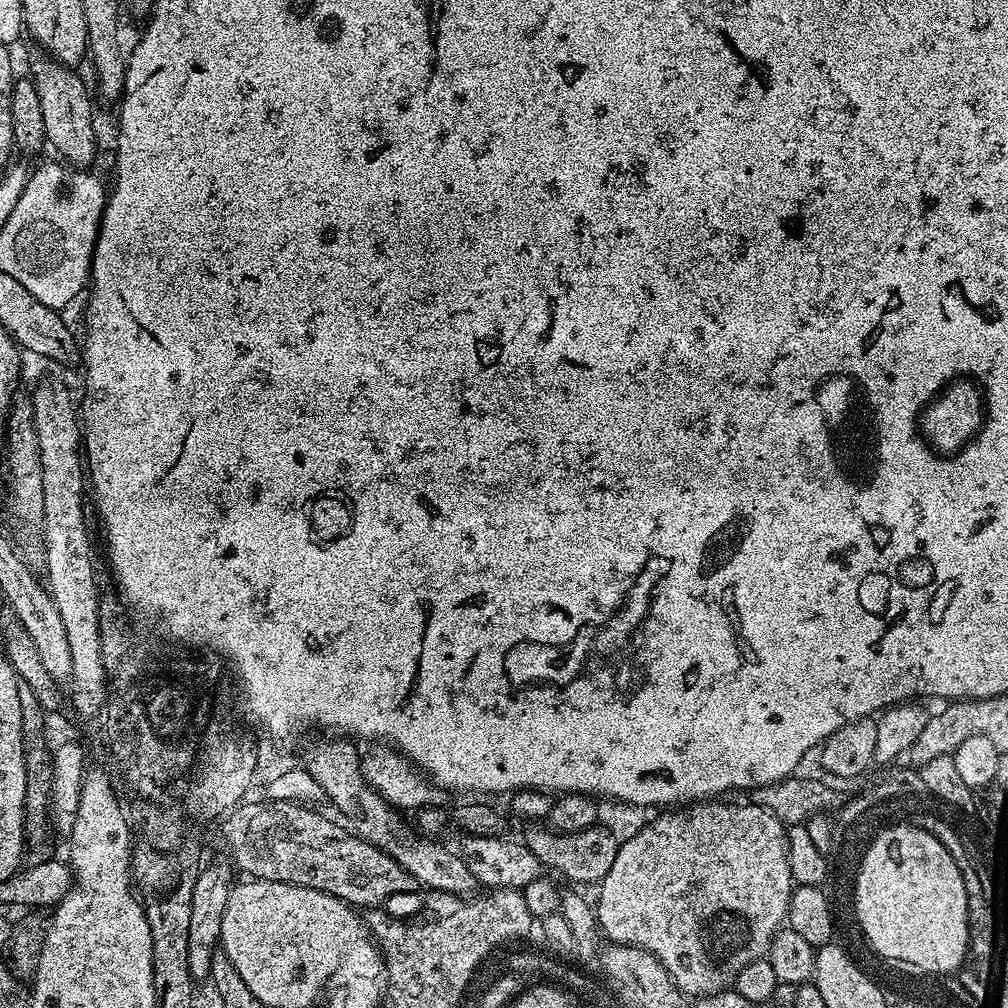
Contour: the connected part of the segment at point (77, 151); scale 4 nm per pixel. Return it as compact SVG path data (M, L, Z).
M36 50L30 58L29 75L41 99L46 142L61 155L58 156L65 163L84 168L96 156L96 132L90 96L83 80L74 72L71 67L58 63L40 50Z

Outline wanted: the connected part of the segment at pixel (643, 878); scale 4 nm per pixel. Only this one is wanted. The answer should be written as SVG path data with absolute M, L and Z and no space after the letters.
M709 798L703 802L693 802L687 806L677 807L675 810L664 810L657 820L647 821L638 834L629 841L620 844L618 854L614 858L614 866L610 866L610 874L600 881L598 891L600 897L594 900L596 920L599 930L613 945L644 948L657 959L667 970L669 977L676 984L677 989L688 998L713 996L719 992L731 989L736 983L736 975L744 967L750 966L756 960L767 957L768 947L772 937L781 931L788 915L788 902L792 897L794 881L790 862L788 861L788 834L786 826L774 814L770 814L759 804L745 802L745 804L719 804L716 798Z

